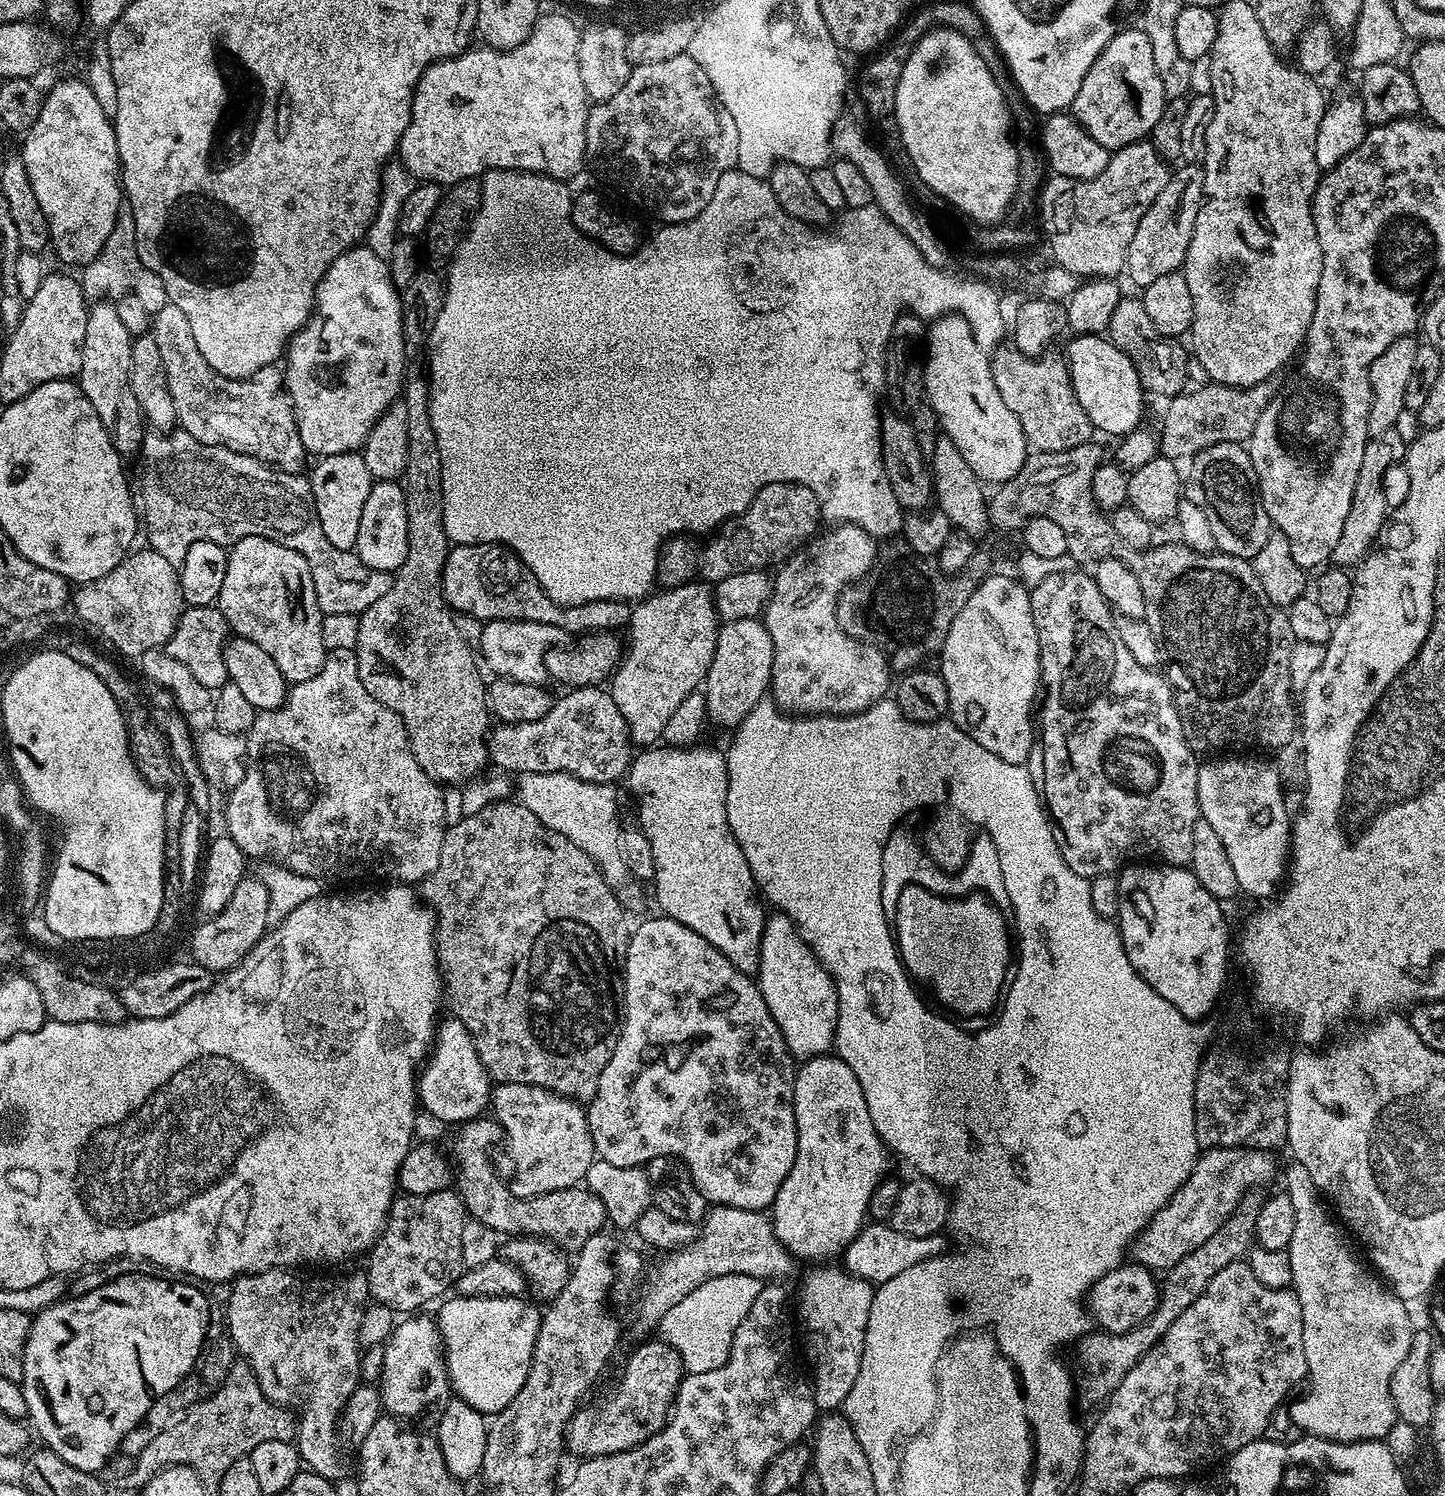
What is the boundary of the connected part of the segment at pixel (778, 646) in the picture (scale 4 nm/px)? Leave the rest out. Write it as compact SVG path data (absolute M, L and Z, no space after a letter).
M838 524L829 529L829 532L821 531L813 536L775 569L772 596L762 613L774 654L770 696L777 708L800 718L852 716L864 712L889 695L894 680L884 651L867 639L848 635L836 617L836 603L842 590L864 579L871 570L876 560L877 541L856 524Z

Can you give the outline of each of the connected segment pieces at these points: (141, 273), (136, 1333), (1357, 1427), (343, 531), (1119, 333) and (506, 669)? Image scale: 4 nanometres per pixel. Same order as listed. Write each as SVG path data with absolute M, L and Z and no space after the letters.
M124 210L117 216L114 222L114 230L110 230L110 238L106 238L106 246L89 264L83 265L84 276L79 277L80 286L89 301L115 302L125 298L131 298L142 302L142 310L155 314L162 310L170 302L166 294L166 286L162 286L162 278L154 274L142 262L142 258L136 249L136 231L134 230L134 218L132 213Z
M120 1276L109 1284L100 1284L97 1288L82 1293L81 1296L69 1295L35 1313L30 1326L30 1334L26 1338L22 1358L22 1378L18 1383L26 1394L27 1419L32 1420L31 1427L34 1432L34 1427L36 1427L36 1432L44 1439L41 1441L46 1447L58 1453L66 1462L70 1462L70 1466L83 1472L99 1473L100 1468L107 1466L108 1459L120 1452L120 1444L139 1426L146 1410L150 1410L150 1406L154 1406L154 1402L162 1398L162 1394L174 1390L174 1386L178 1386L181 1381L193 1375L192 1367L197 1367L206 1343L209 1306L206 1297L195 1283L185 1282L180 1278L172 1279L176 1280L159 1280L156 1276Z
M1295 1162L1289 1164L1284 1180L1288 1183L1286 1191L1294 1206L1296 1221L1294 1238L1290 1238L1286 1251L1292 1271L1291 1287L1298 1302L1302 1302L1302 1342L1308 1367L1308 1393L1293 1406L1292 1420L1301 1428L1301 1433L1318 1436L1321 1440L1336 1440L1339 1444L1383 1441L1398 1422L1390 1394L1390 1378L1394 1370L1398 1370L1402 1358L1406 1358L1406 1350L1410 1350L1414 1325L1408 1317L1409 1305L1391 1287L1381 1283L1363 1259L1360 1261L1356 1257L1355 1250L1344 1237L1345 1229L1337 1223L1331 1211L1328 1213L1324 1209L1325 1201L1320 1189L1314 1186L1314 1178L1310 1178L1310 1170Z
M359 451L325 456L317 464L320 465L310 472L310 479L322 534L326 534L327 540L338 546L338 550L353 551L358 538L358 522L362 522L362 506L366 506L366 497L374 483L370 470L366 470L366 462Z
M1122 298L1114 308L1106 336L1114 346L1118 346L1118 350L1122 350L1134 362L1141 384L1151 395L1153 392L1156 396L1171 398L1185 391L1184 383L1188 380L1188 360L1190 364L1189 353L1185 345L1183 348L1173 337L1164 336L1154 326L1154 322L1150 322L1144 309L1143 299Z
M489 620L481 630L481 642L478 656L497 677L531 684L544 684L549 679L548 667L544 665L544 656L548 649L563 645L566 633L558 626L542 622L525 620Z

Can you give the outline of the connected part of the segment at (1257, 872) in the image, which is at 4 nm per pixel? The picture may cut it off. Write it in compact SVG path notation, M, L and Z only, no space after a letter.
M1232 754L1229 760L1212 760L1209 764L1201 763L1198 767L1198 802L1200 803L1200 815L1203 820L1210 822L1218 834L1222 846L1226 846L1226 854L1230 858L1230 866L1234 870L1234 875L1238 877L1238 886L1241 893L1248 896L1268 896L1272 898L1277 895L1278 889L1285 883L1286 873L1290 868L1290 812L1288 816L1288 804L1284 801L1284 792L1280 789L1280 772L1272 764L1267 764L1264 760L1247 760L1247 755Z

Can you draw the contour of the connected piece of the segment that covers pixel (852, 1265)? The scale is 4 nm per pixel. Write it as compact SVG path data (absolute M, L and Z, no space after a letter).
M868 1222L844 1249L842 1264L852 1275L862 1277L873 1286L879 1286L897 1274L902 1274L902 1270L910 1270L910 1266L916 1266L918 1262L944 1255L949 1251L950 1244L942 1237L940 1234L915 1236L893 1228L888 1222Z

